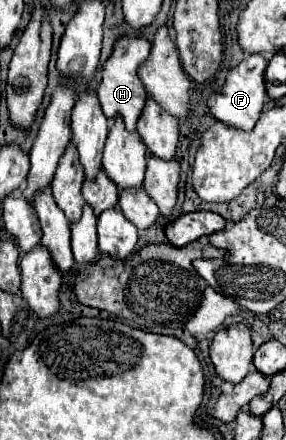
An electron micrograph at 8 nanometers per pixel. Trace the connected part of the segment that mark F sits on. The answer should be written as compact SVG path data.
M251 54L249 58L241 60L235 68L231 68L227 78L225 78L225 84L207 98L207 112L209 112L209 116L213 116L215 120L223 122L229 128L251 130L255 126L255 122L259 120L263 102L267 98L265 78L263 78L265 66L267 66L267 60L261 54Z

